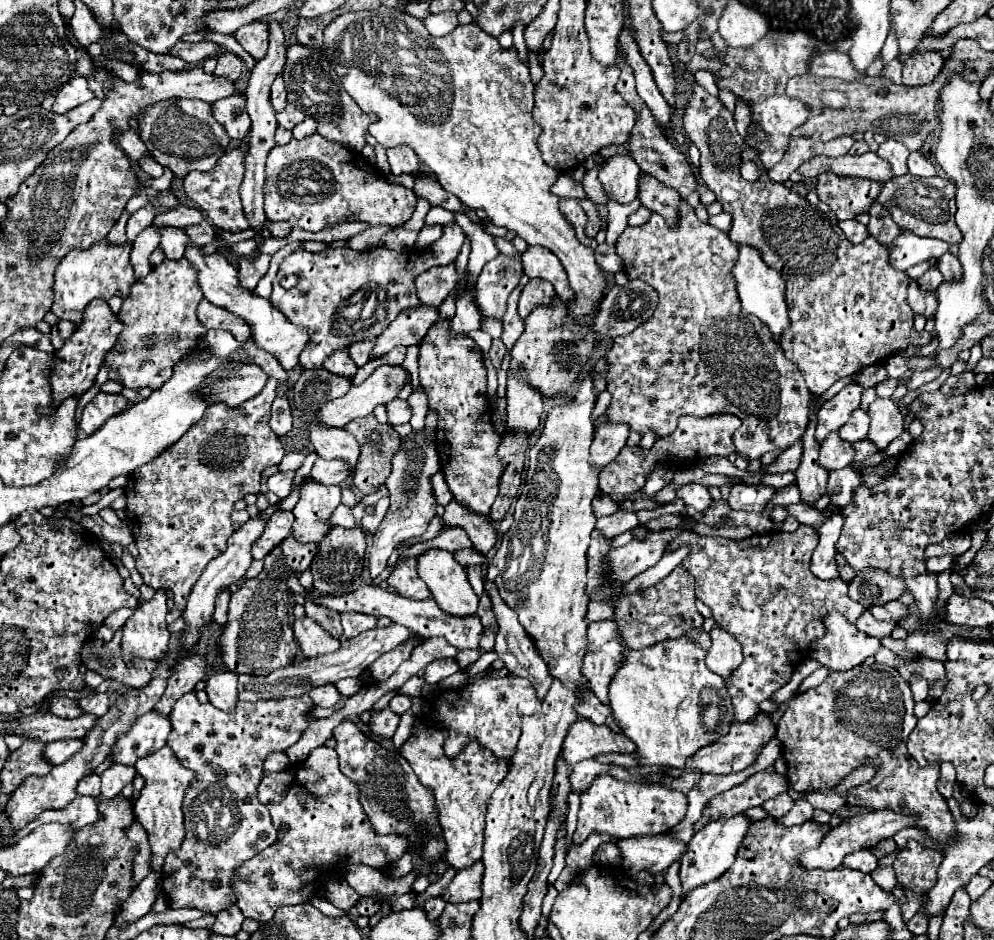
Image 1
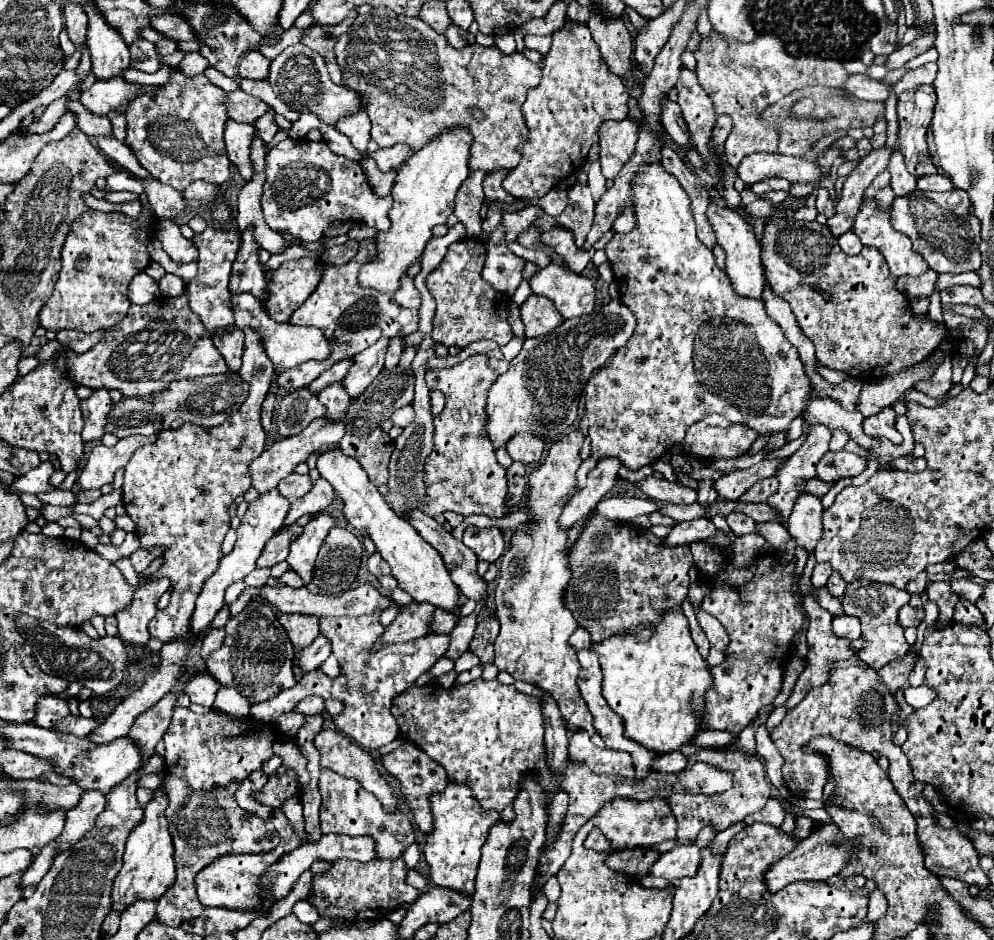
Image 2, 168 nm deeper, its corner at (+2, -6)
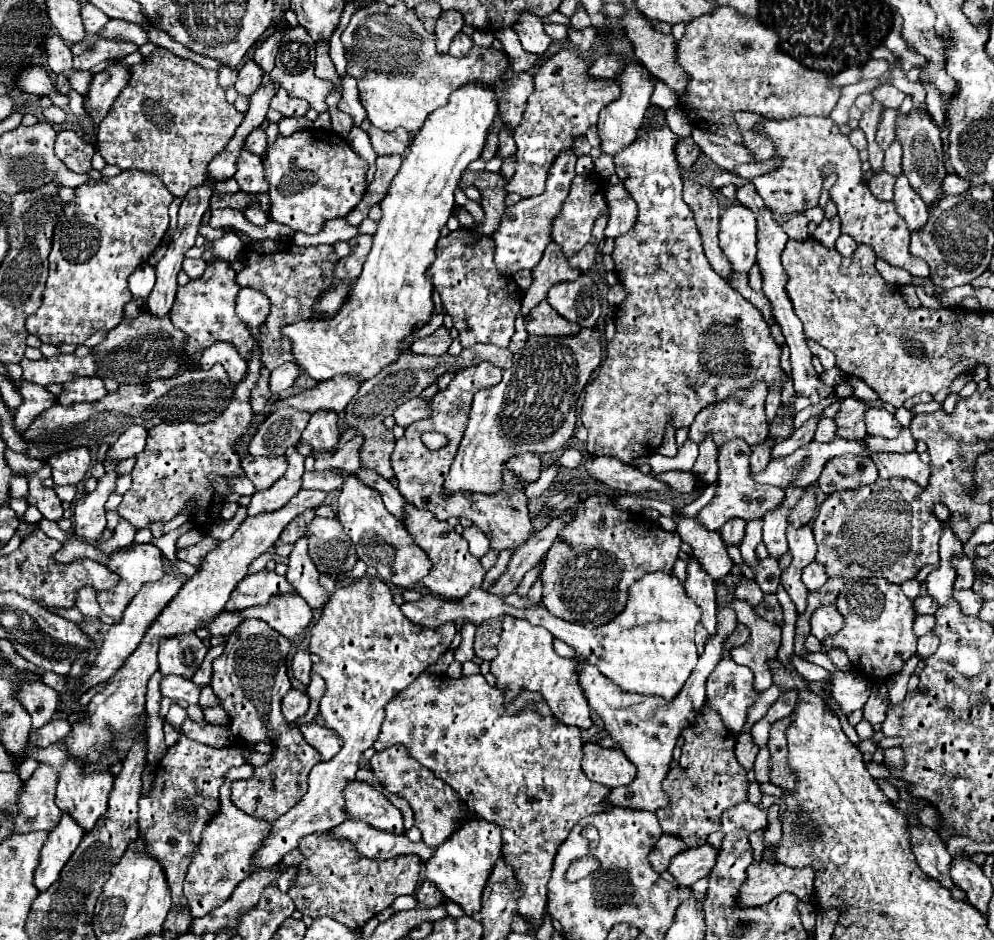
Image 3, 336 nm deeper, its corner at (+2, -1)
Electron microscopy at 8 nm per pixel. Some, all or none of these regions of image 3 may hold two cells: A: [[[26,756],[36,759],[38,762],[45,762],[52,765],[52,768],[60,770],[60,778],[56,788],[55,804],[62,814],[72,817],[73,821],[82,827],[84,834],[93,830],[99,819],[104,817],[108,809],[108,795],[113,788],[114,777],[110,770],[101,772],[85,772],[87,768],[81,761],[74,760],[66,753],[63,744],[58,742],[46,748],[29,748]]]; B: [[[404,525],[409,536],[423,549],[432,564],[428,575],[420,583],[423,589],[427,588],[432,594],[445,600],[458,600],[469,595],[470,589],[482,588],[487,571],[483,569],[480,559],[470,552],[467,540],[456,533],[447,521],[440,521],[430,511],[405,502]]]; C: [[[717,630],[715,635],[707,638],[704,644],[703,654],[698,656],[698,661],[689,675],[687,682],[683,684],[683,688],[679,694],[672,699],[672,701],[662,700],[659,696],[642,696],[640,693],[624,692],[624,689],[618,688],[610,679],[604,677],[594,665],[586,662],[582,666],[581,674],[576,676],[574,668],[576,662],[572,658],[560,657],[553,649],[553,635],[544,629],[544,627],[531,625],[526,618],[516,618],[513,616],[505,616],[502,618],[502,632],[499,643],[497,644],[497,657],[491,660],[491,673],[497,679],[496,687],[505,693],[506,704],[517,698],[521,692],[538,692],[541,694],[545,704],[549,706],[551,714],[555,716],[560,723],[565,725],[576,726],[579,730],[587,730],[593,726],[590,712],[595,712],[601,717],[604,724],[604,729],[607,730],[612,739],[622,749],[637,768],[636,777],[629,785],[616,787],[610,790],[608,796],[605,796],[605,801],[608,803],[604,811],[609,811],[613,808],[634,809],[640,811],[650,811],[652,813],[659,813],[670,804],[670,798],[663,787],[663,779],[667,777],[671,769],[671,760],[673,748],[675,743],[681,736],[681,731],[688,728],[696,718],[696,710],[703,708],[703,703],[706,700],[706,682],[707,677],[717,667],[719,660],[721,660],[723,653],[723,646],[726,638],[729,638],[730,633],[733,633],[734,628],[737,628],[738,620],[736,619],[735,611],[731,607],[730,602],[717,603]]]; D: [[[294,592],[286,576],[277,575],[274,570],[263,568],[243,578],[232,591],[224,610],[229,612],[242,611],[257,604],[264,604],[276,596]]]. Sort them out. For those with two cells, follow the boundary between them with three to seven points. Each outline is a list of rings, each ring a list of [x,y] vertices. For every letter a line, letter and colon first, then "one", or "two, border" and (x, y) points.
A: one
B: one
C: two, border (578, 676), (578, 684), (591, 710)
D: one

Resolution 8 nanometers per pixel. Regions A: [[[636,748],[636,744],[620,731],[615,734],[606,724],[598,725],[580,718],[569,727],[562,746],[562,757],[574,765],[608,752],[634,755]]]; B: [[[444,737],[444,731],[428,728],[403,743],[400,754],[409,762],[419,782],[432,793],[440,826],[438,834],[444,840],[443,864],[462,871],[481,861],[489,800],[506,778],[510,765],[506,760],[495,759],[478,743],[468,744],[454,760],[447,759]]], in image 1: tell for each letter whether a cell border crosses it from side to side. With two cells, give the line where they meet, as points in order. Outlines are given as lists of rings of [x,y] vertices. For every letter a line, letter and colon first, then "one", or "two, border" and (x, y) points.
A: one
B: one

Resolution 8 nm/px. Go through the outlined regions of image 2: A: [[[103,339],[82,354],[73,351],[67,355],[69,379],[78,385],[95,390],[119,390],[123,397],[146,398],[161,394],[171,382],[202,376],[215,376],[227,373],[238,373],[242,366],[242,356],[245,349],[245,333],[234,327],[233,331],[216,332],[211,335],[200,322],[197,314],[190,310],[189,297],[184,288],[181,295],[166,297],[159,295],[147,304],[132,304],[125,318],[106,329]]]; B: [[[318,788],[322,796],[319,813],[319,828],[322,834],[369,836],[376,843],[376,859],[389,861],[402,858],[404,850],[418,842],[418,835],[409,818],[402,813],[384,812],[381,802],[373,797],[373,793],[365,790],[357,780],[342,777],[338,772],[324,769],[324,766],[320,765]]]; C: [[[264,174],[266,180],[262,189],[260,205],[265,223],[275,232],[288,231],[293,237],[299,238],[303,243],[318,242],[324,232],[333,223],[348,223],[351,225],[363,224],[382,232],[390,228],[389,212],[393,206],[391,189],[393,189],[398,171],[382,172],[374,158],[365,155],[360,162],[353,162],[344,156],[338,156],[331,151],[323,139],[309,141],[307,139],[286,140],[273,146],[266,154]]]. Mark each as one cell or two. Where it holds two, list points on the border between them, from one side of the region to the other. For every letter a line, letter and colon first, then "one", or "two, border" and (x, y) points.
A: two, border (213, 335), (211, 338), (212, 343), (225, 361), (229, 371)
B: one
C: two, border (360, 162), (359, 164), (368, 186), (379, 196), (389, 195)

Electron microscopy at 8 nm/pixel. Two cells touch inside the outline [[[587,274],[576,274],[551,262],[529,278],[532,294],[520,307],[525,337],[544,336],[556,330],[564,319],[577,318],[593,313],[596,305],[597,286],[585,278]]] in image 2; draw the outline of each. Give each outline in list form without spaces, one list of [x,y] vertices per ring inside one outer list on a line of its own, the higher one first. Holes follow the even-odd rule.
[[[551,262],[529,278],[534,294],[552,301],[563,319],[577,318],[593,313],[596,305],[597,286],[585,278]]]
[[[532,293],[520,307],[525,337],[544,336],[556,330],[564,319],[552,301]]]

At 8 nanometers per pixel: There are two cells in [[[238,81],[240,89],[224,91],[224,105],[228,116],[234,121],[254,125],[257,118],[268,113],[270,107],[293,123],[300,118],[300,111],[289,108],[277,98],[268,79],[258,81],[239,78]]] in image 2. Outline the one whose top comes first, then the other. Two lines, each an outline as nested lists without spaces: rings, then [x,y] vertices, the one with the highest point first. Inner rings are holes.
[[[239,78],[238,81],[241,90],[246,94],[251,94],[252,96],[255,96],[255,98],[257,97],[260,100],[263,100],[268,106],[275,110],[276,114],[285,116],[287,120],[291,120],[293,123],[300,118],[300,111],[289,108],[285,102],[282,102],[282,100],[277,98],[276,94],[273,92],[273,87],[268,82],[268,79],[258,81],[252,80],[251,78]]]
[[[243,90],[224,91],[224,105],[228,116],[234,121],[254,125],[257,118],[268,113],[268,106],[263,100],[246,94]]]

